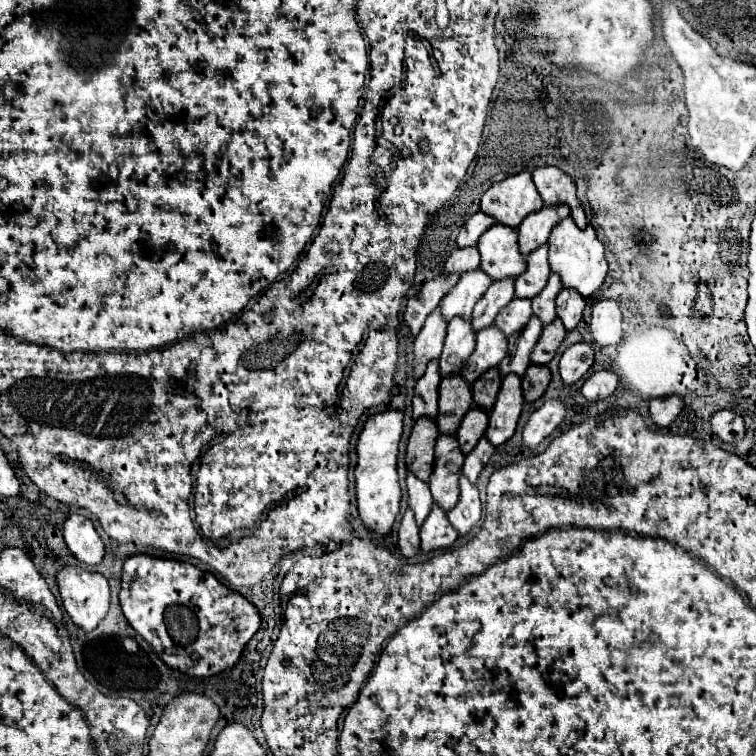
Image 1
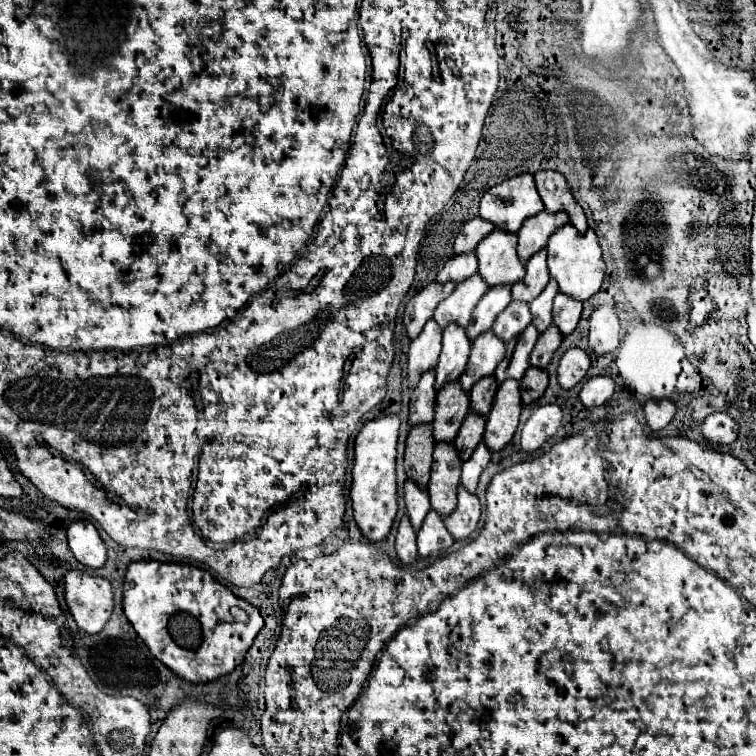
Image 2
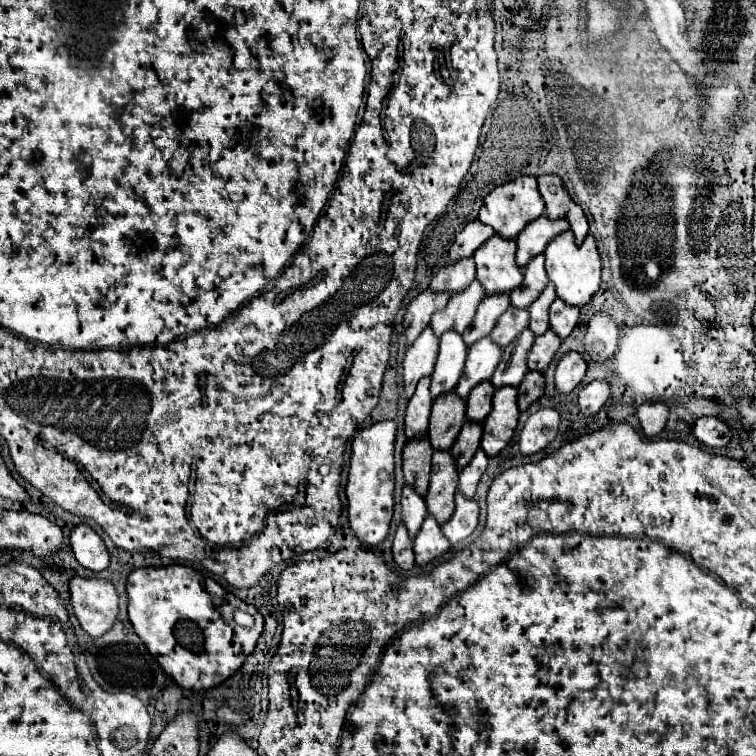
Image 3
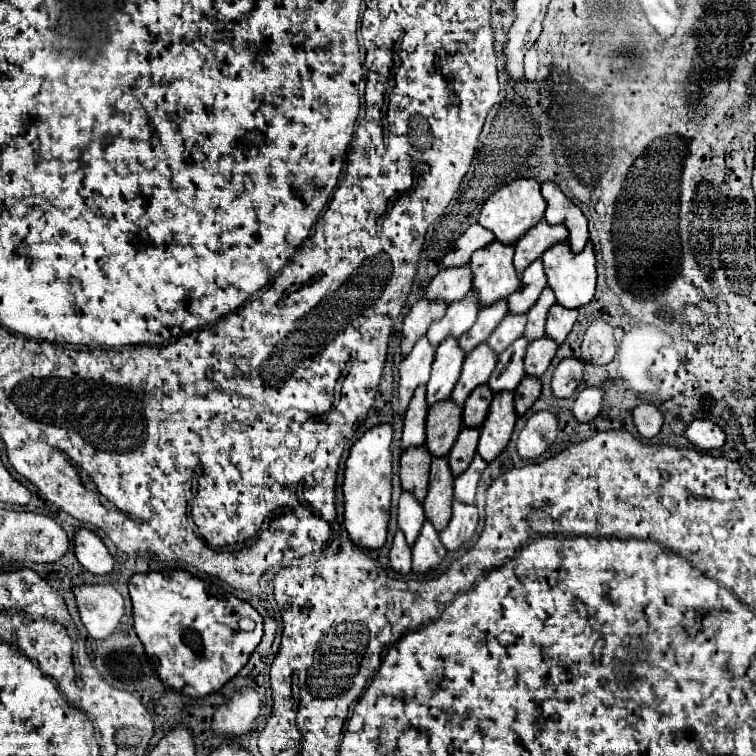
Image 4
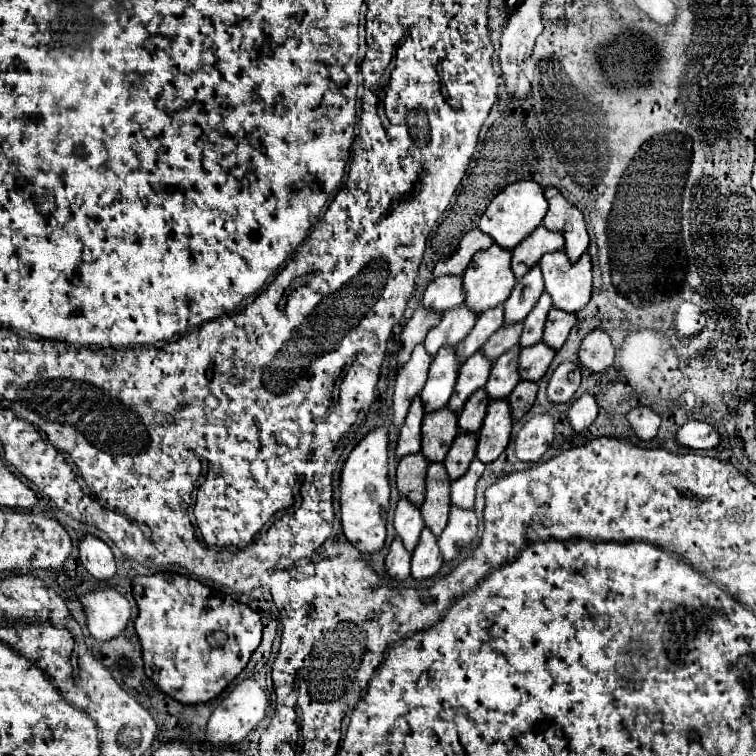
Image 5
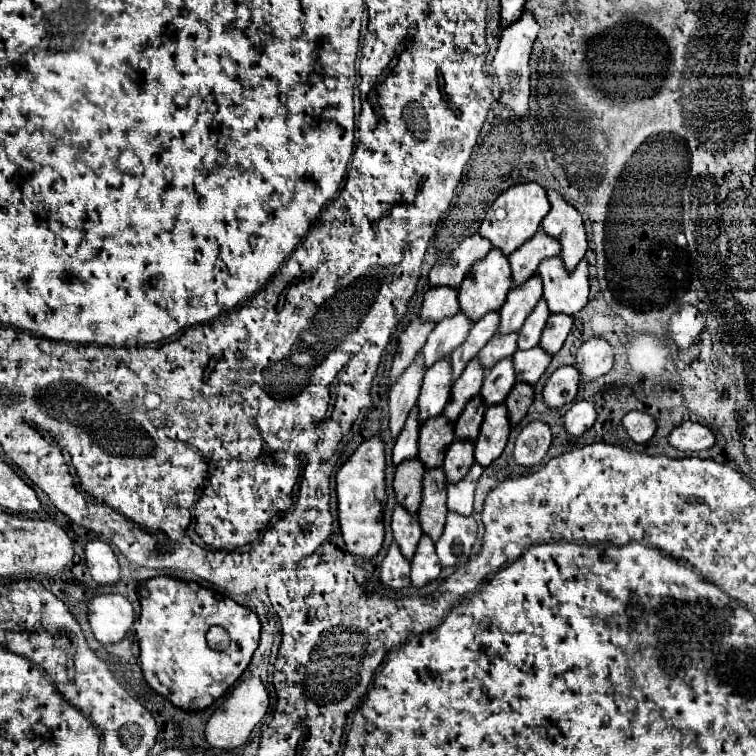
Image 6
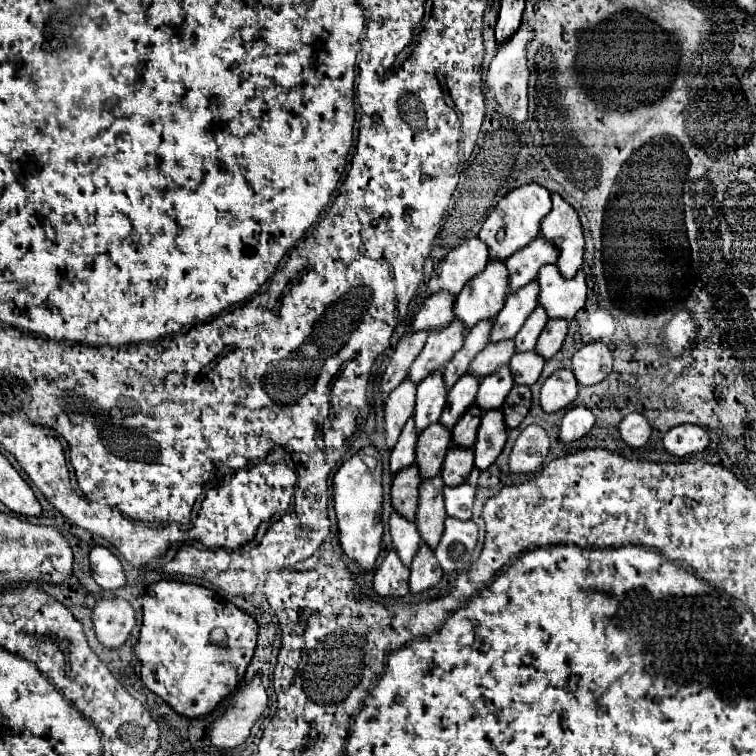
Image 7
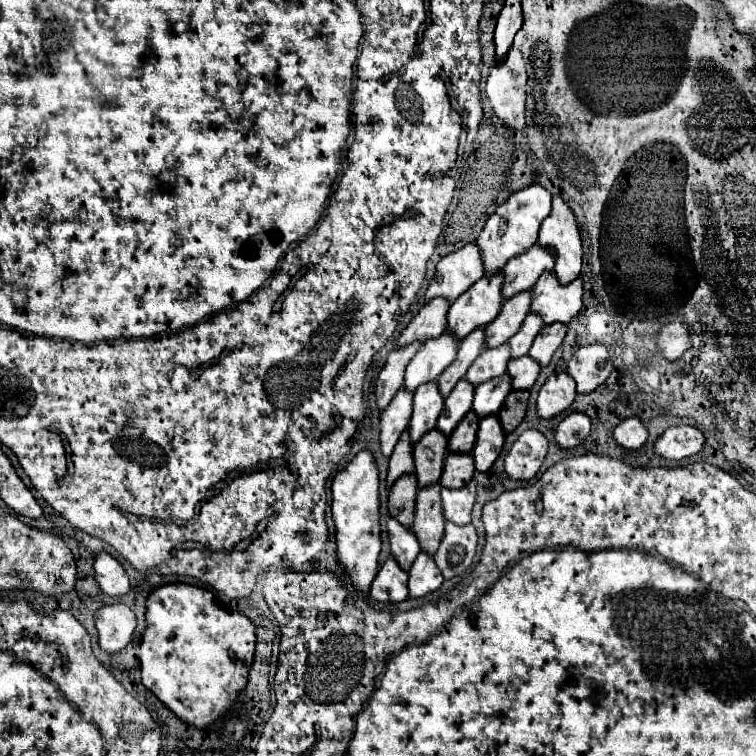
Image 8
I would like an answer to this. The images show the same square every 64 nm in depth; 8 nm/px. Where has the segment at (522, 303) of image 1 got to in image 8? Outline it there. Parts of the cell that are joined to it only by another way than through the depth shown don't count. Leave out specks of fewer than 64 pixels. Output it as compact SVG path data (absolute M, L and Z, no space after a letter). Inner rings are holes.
M502 344L500 348L492 348L492 350L482 350L480 356L468 368L466 380L472 386L480 386L492 378L498 378L506 372L508 360L510 360L510 356L508 356L506 344Z

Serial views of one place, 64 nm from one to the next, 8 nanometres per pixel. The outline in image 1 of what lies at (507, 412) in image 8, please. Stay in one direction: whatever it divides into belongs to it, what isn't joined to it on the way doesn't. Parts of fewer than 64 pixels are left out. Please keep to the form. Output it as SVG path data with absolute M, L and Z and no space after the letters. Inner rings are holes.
M530 364L528 372L522 376L522 392L526 402L536 402L544 392L550 382L550 370L548 366L536 366Z

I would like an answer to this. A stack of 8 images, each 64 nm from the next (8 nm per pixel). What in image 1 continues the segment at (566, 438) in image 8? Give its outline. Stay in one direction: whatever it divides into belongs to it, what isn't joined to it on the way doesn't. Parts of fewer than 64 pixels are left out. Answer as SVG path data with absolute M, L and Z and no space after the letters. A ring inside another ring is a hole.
M600 370L600 372L594 372L584 382L582 396L588 402L598 402L598 400L604 400L604 398L612 396L616 386L618 386L618 376L614 372L610 372L610 370Z

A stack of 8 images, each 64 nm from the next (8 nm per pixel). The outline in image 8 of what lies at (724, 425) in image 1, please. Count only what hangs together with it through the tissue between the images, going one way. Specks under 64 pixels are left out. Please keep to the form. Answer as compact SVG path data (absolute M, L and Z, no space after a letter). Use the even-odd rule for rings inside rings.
M674 426L668 428L654 442L654 454L664 460L682 460L698 454L702 450L702 444L704 444L704 436L698 428Z

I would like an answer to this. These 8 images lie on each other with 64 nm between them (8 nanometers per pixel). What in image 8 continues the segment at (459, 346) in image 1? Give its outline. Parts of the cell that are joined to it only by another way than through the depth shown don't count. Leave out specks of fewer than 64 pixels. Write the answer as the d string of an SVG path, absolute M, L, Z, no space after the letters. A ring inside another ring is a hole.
M436 382L422 384L414 392L414 412L412 412L410 426L408 426L412 446L416 442L420 442L420 438L424 434L428 434L430 430L436 428L436 420L442 412L442 404L444 404L444 400L436 388Z

